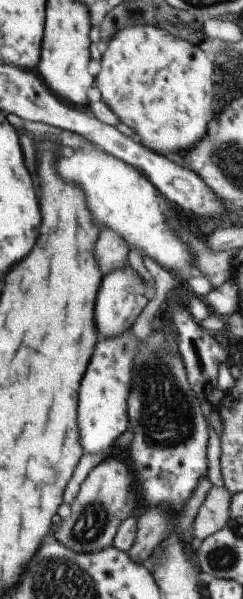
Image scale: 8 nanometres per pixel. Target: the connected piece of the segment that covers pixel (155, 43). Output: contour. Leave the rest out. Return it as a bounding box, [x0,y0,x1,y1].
[94,24,217,156]

